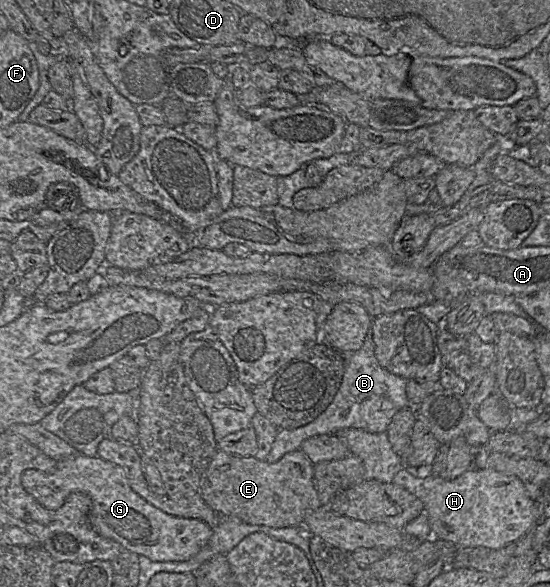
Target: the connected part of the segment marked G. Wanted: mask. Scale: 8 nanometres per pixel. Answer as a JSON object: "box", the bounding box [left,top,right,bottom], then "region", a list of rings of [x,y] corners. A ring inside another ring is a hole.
{"box":[21,453,213,561],"region":[[[78,453],[57,461],[51,473],[27,469],[21,475],[21,484],[49,510],[60,508],[73,492],[86,494],[92,502],[89,521],[93,529],[99,535],[120,543],[127,551],[152,561],[189,560],[201,550],[213,533],[213,529],[202,520],[177,517],[150,504],[131,489],[122,467],[98,456],[88,457]]]}

